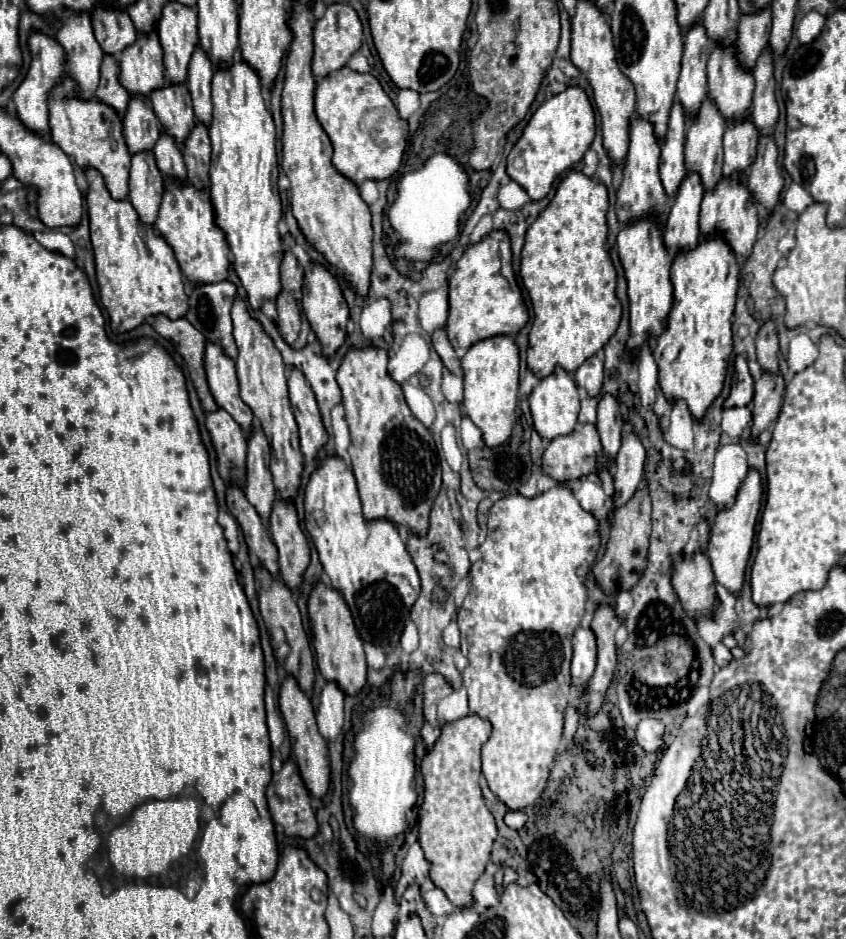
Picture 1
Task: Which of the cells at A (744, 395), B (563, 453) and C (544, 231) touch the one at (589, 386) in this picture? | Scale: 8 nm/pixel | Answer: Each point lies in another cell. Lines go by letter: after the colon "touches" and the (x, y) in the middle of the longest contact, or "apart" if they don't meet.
A: apart
B: apart
C: touches (585, 360)

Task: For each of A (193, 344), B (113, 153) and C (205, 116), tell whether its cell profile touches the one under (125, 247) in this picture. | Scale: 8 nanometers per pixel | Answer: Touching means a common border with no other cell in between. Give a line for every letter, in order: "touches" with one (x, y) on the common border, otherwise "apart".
A: touches (166, 317)
B: touches (105, 184)
C: apart

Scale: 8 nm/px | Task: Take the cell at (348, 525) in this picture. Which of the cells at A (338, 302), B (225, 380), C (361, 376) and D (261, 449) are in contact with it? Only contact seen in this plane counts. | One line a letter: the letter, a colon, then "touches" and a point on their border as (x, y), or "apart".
A: apart
B: apart
C: touches (361, 504)
D: apart

